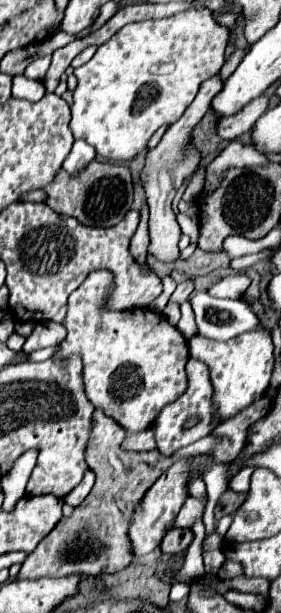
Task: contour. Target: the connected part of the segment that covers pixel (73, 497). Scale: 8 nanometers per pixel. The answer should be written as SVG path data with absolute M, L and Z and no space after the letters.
M89 470L89 472L85 474L85 482L81 482L81 486L75 487L65 496L63 498L64 502L73 507L78 506L85 499L85 496L89 494L89 490L91 490L91 486L93 486L93 480L95 480L95 474Z

